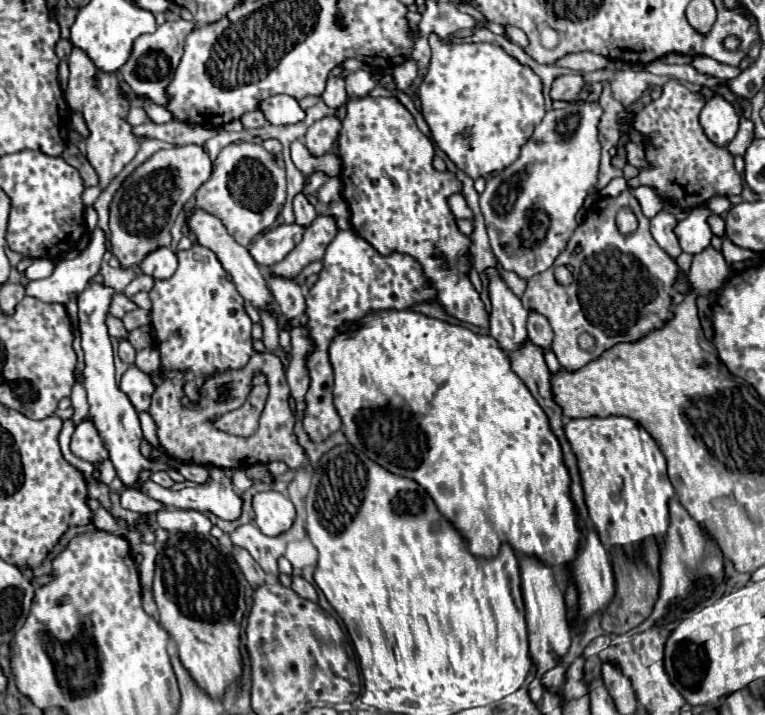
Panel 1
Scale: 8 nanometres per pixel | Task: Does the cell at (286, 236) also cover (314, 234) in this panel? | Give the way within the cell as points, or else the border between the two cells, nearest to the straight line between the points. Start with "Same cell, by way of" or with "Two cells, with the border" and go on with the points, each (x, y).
Two cells, with the border (266, 269), (271, 268), (273, 265), (279, 263), (279, 261), (282, 261), (301, 242), (301, 239), (303, 238), (303, 233), (305, 232), (306, 228)

